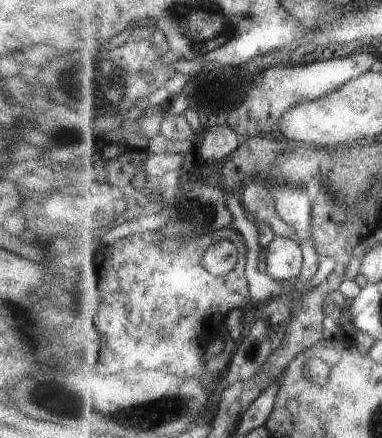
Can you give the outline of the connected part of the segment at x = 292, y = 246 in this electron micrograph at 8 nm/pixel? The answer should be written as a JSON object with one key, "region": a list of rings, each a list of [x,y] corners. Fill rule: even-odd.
{"region":[[[276,236],[266,250],[266,274],[279,282],[297,280],[303,262],[303,249],[292,237]]]}

